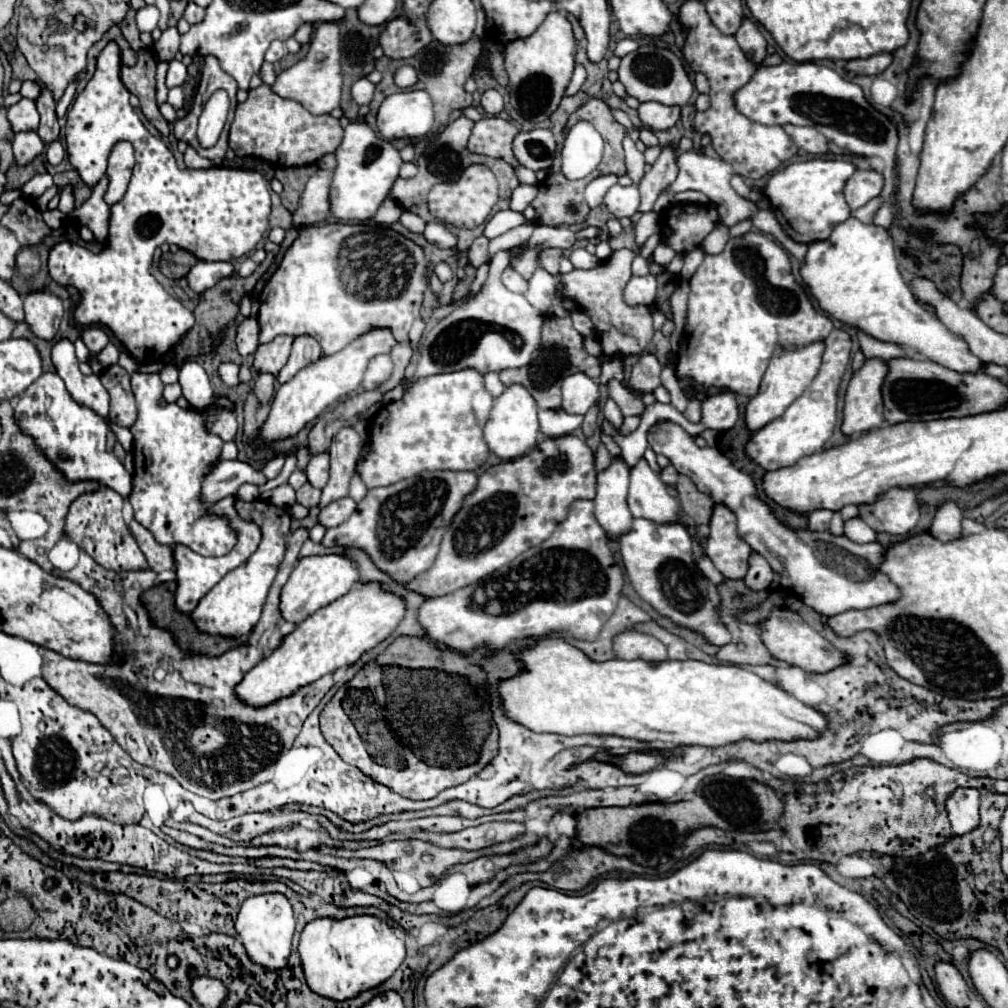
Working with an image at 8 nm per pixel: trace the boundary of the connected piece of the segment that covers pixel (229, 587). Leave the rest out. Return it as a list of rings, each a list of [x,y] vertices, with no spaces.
[[[238,499],[236,509],[244,519],[250,519],[260,525],[262,541],[260,541],[258,549],[252,553],[252,559],[248,559],[246,563],[242,563],[240,567],[236,567],[234,571],[224,575],[224,579],[204,599],[200,599],[196,611],[192,611],[192,619],[196,619],[196,625],[200,627],[200,631],[208,631],[212,635],[220,633],[220,635],[232,635],[232,637],[244,639],[256,627],[256,623],[262,615],[268,591],[272,587],[272,581],[276,579],[278,565],[284,559],[286,535],[290,531],[290,517],[282,517],[284,515],[282,507],[270,505],[260,499],[256,499],[256,501]]]

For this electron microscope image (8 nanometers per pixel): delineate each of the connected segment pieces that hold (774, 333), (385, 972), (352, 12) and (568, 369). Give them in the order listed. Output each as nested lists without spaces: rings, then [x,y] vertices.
[[[746,233],[740,239],[730,239],[720,255],[706,255],[704,263],[690,279],[688,317],[678,349],[676,375],[680,381],[688,377],[704,389],[714,385],[754,397],[776,345],[784,345],[788,349],[802,347],[826,339],[832,329],[832,319],[818,313],[802,285],[796,283],[792,265],[788,263],[788,253],[764,233]]]
[[[352,915],[344,919],[330,919],[330,917],[320,917],[314,921],[308,921],[306,927],[300,933],[300,943],[298,943],[298,953],[302,959],[302,967],[306,973],[306,983],[312,991],[318,995],[336,999],[336,1001],[346,1001],[354,995],[358,995],[364,989],[372,989],[392,977],[392,973],[398,969],[398,965],[404,961],[404,941],[396,937],[394,929],[374,917],[374,915]]]
[[[348,9],[344,19],[338,21],[340,27],[340,49],[342,49],[342,111],[348,119],[358,117],[358,105],[350,95],[350,87],[356,79],[366,77],[374,69],[372,49],[378,43],[378,33],[382,27],[370,27],[362,23],[356,9]]]
[[[546,317],[542,327],[542,343],[538,351],[532,355],[530,365],[520,369],[504,369],[500,371],[500,381],[504,385],[520,383],[524,385],[532,397],[536,399],[540,409],[560,409],[560,383],[566,375],[584,371],[590,377],[600,377],[600,363],[596,357],[592,357],[584,347],[584,337],[572,327],[570,317]]]

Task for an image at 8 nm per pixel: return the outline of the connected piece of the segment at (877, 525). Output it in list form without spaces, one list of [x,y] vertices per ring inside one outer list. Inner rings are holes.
[[[892,487],[876,497],[874,503],[858,505],[860,519],[864,519],[874,531],[886,531],[892,535],[904,535],[918,523],[918,503],[914,489]]]

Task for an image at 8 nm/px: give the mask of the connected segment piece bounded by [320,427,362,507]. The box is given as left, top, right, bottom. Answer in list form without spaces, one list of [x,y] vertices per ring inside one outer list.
[[[344,427],[336,433],[336,437],[332,439],[330,445],[330,459],[332,459],[332,467],[330,467],[330,481],[328,485],[322,489],[322,499],[320,499],[320,507],[326,507],[328,503],[346,497],[348,495],[348,483],[350,477],[356,469],[356,461],[360,455],[360,437],[352,427]]]

